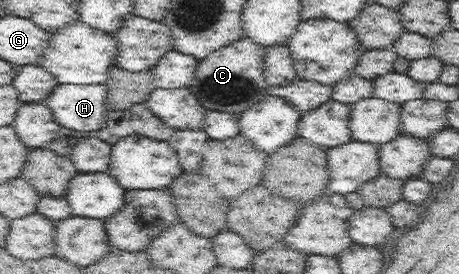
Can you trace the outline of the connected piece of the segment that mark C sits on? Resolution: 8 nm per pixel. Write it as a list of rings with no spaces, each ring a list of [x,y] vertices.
[[[248,36],[242,37],[233,44],[201,59],[188,88],[208,111],[241,115],[248,109],[256,107],[268,95],[269,88],[265,83],[264,64],[266,54],[270,50],[270,47],[261,46],[250,40]]]

